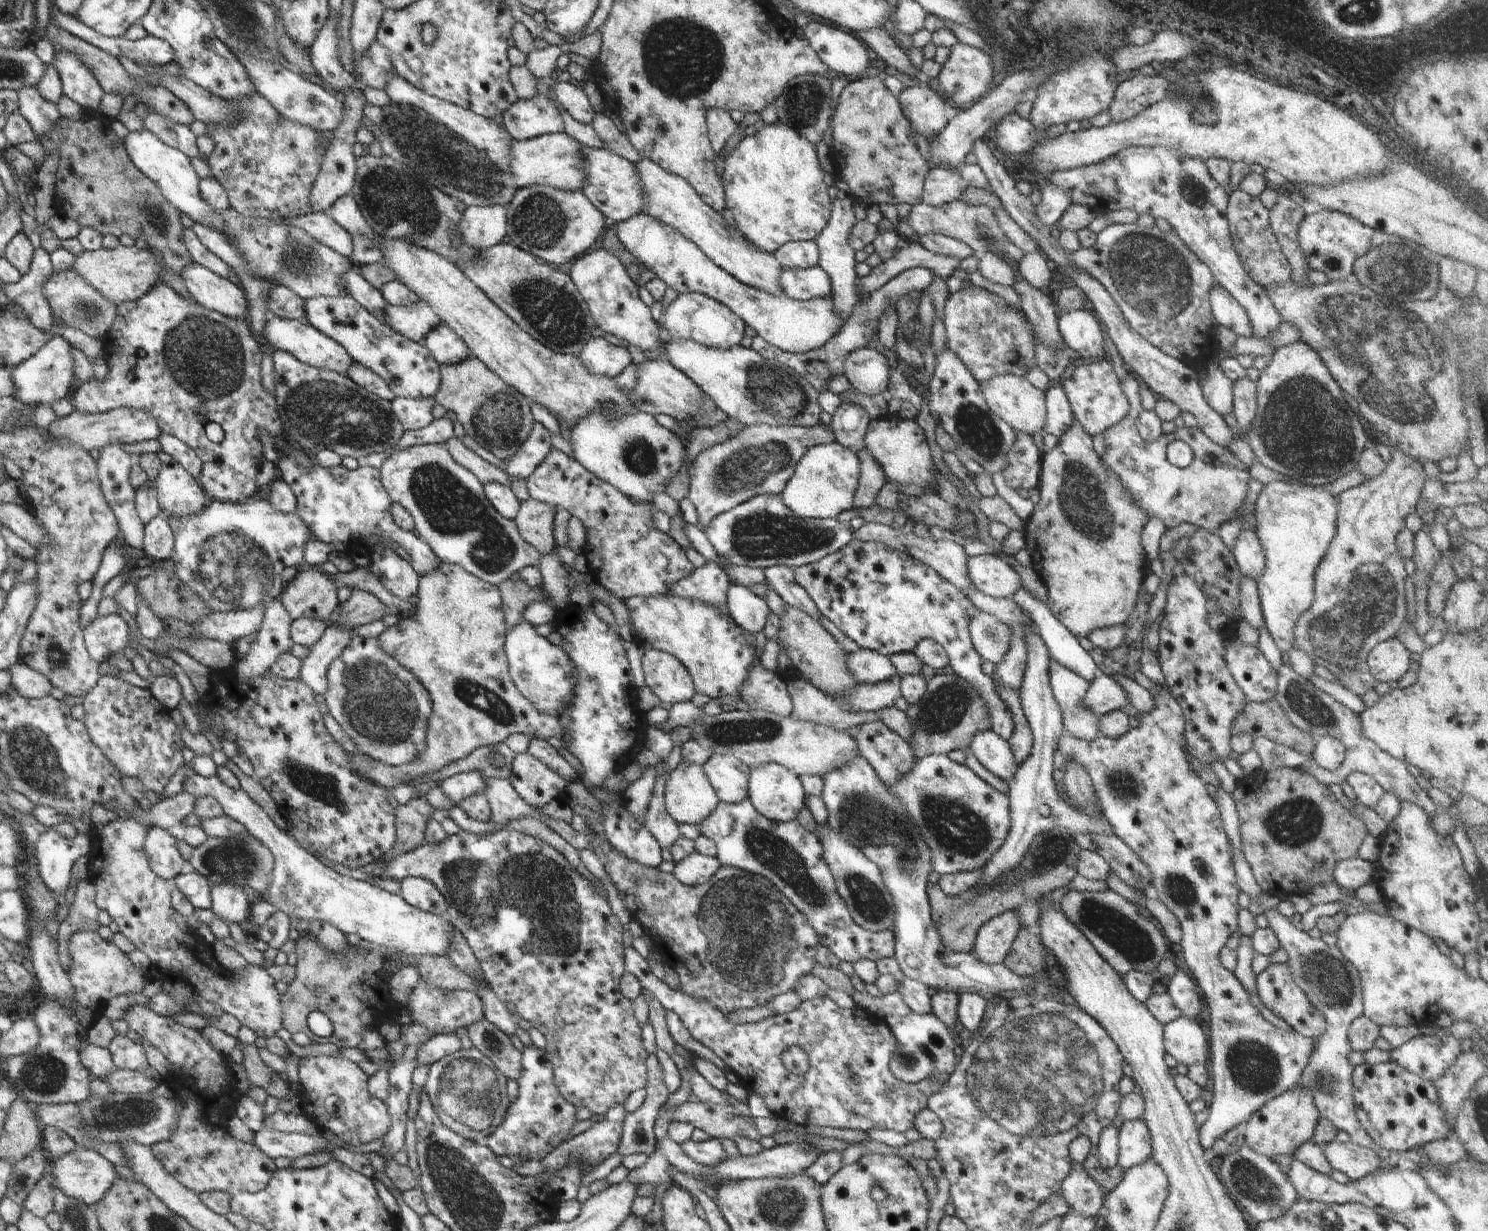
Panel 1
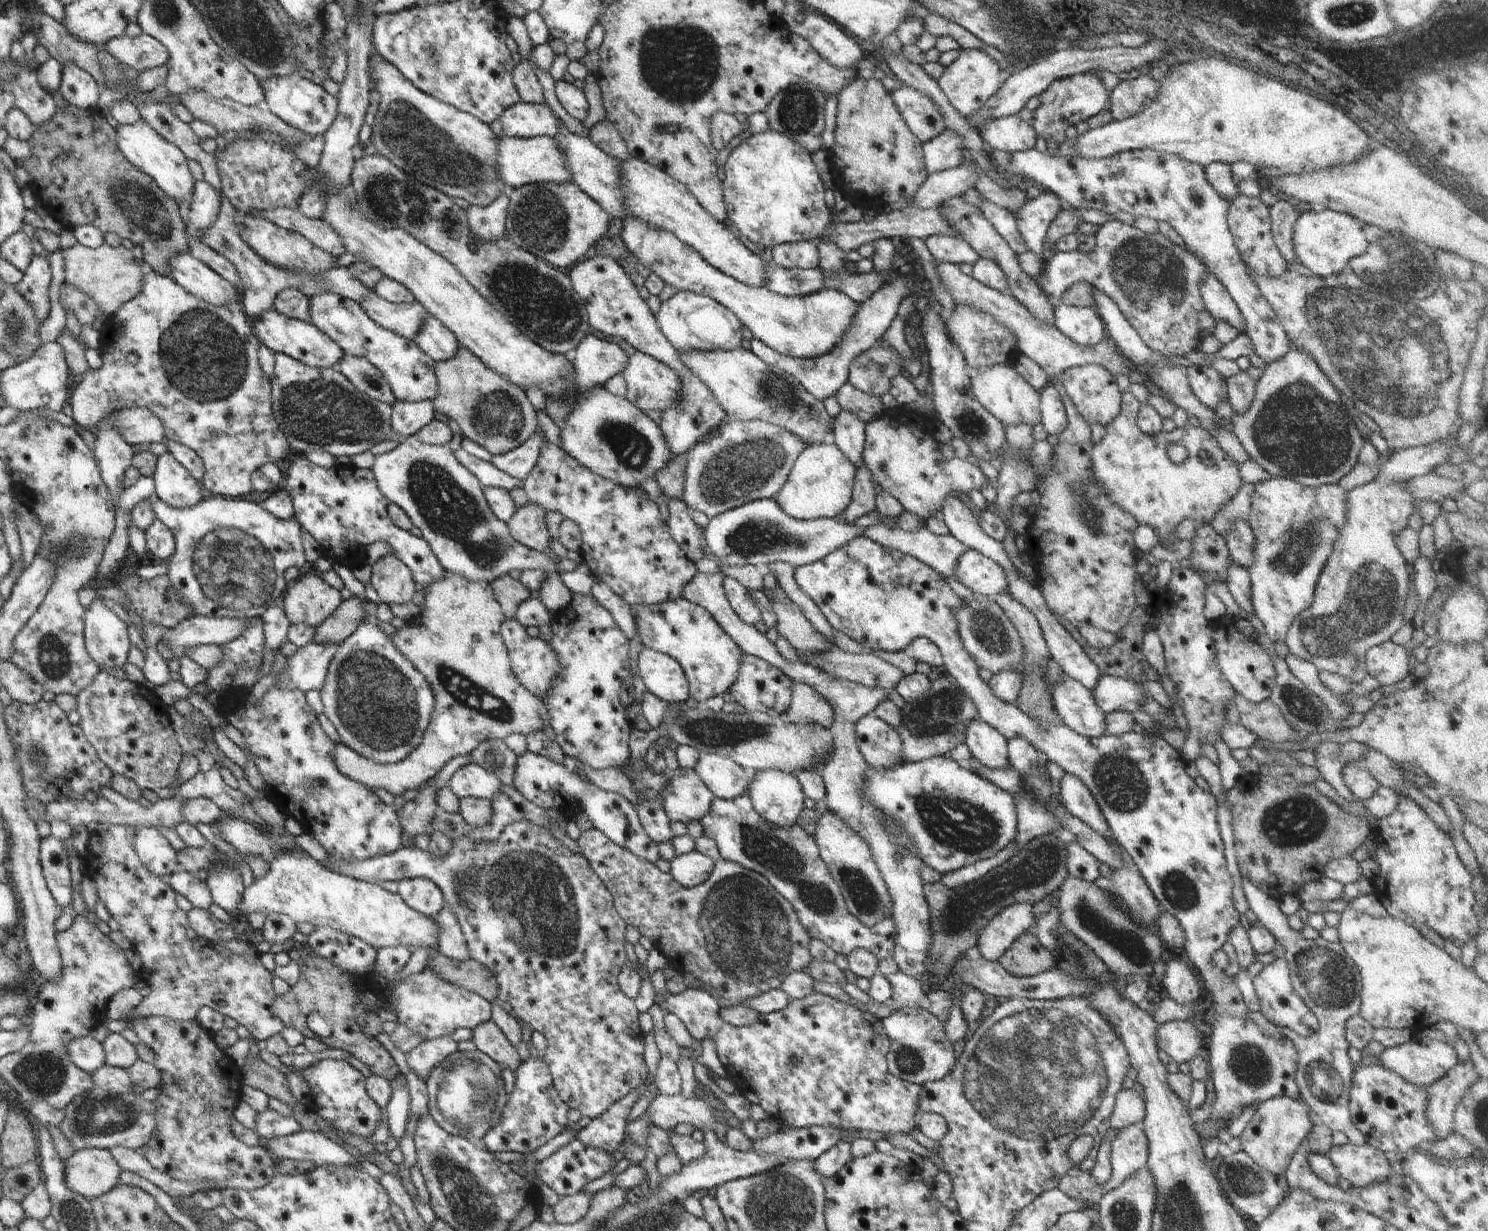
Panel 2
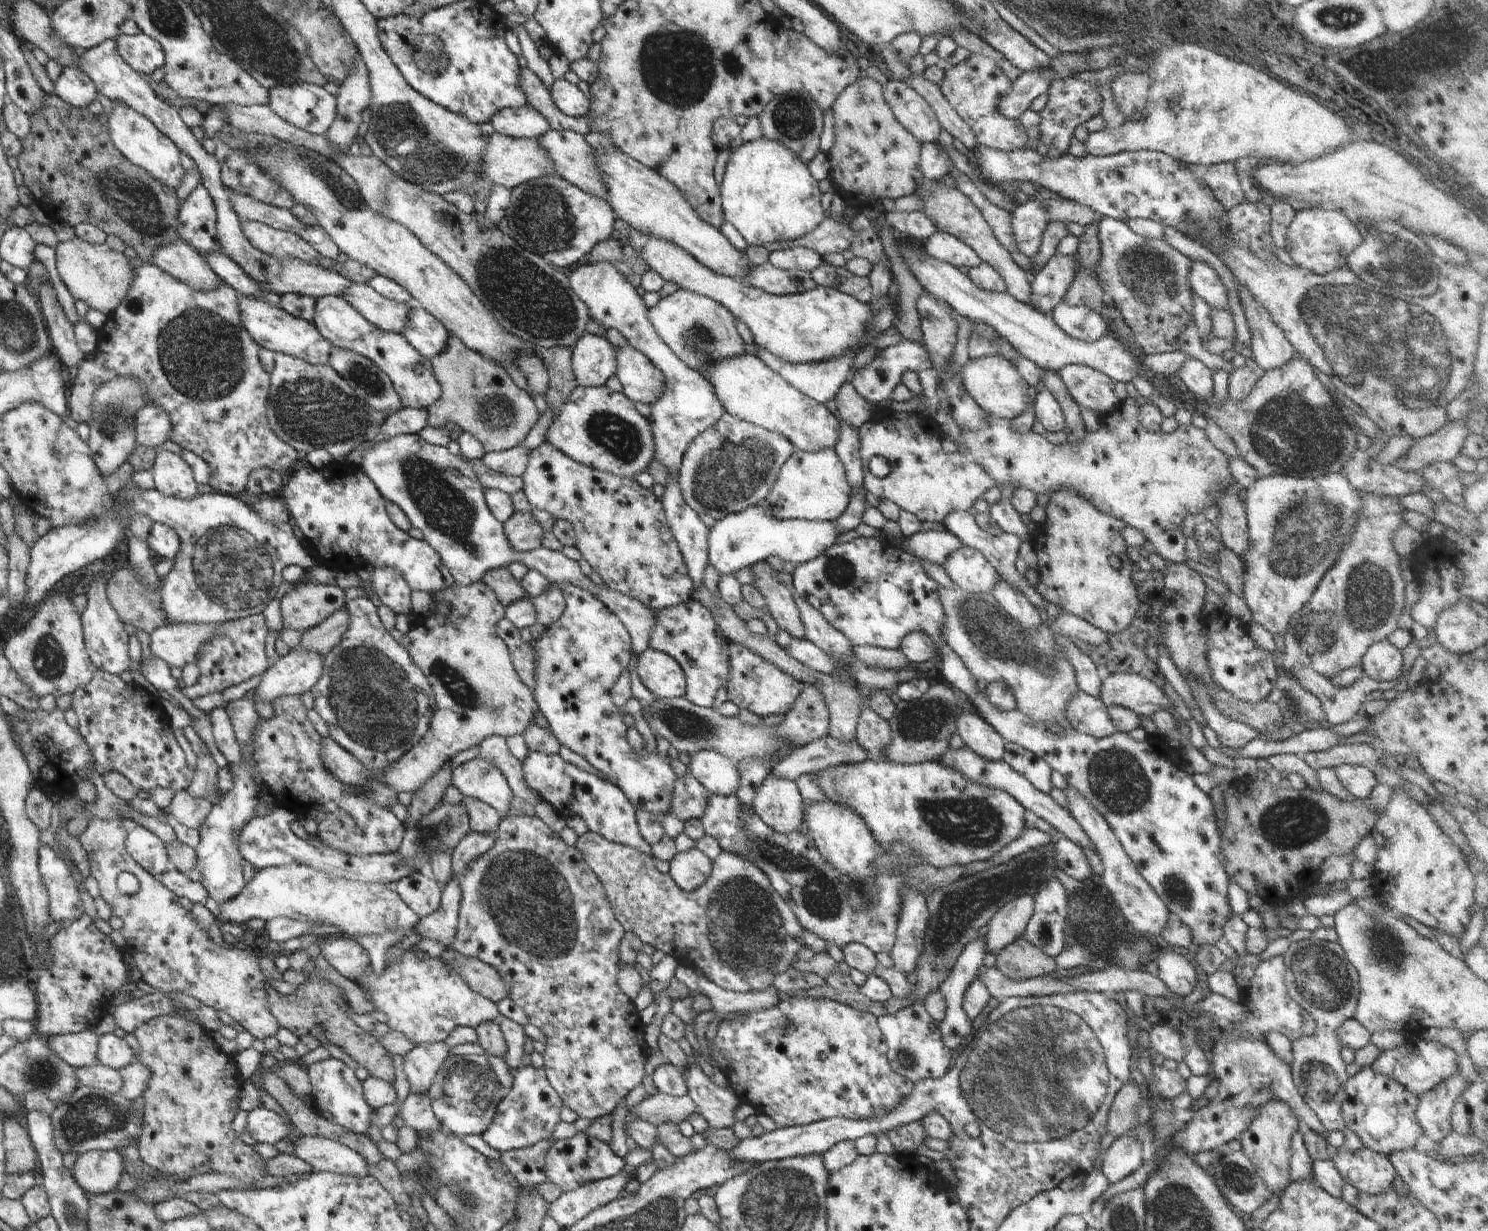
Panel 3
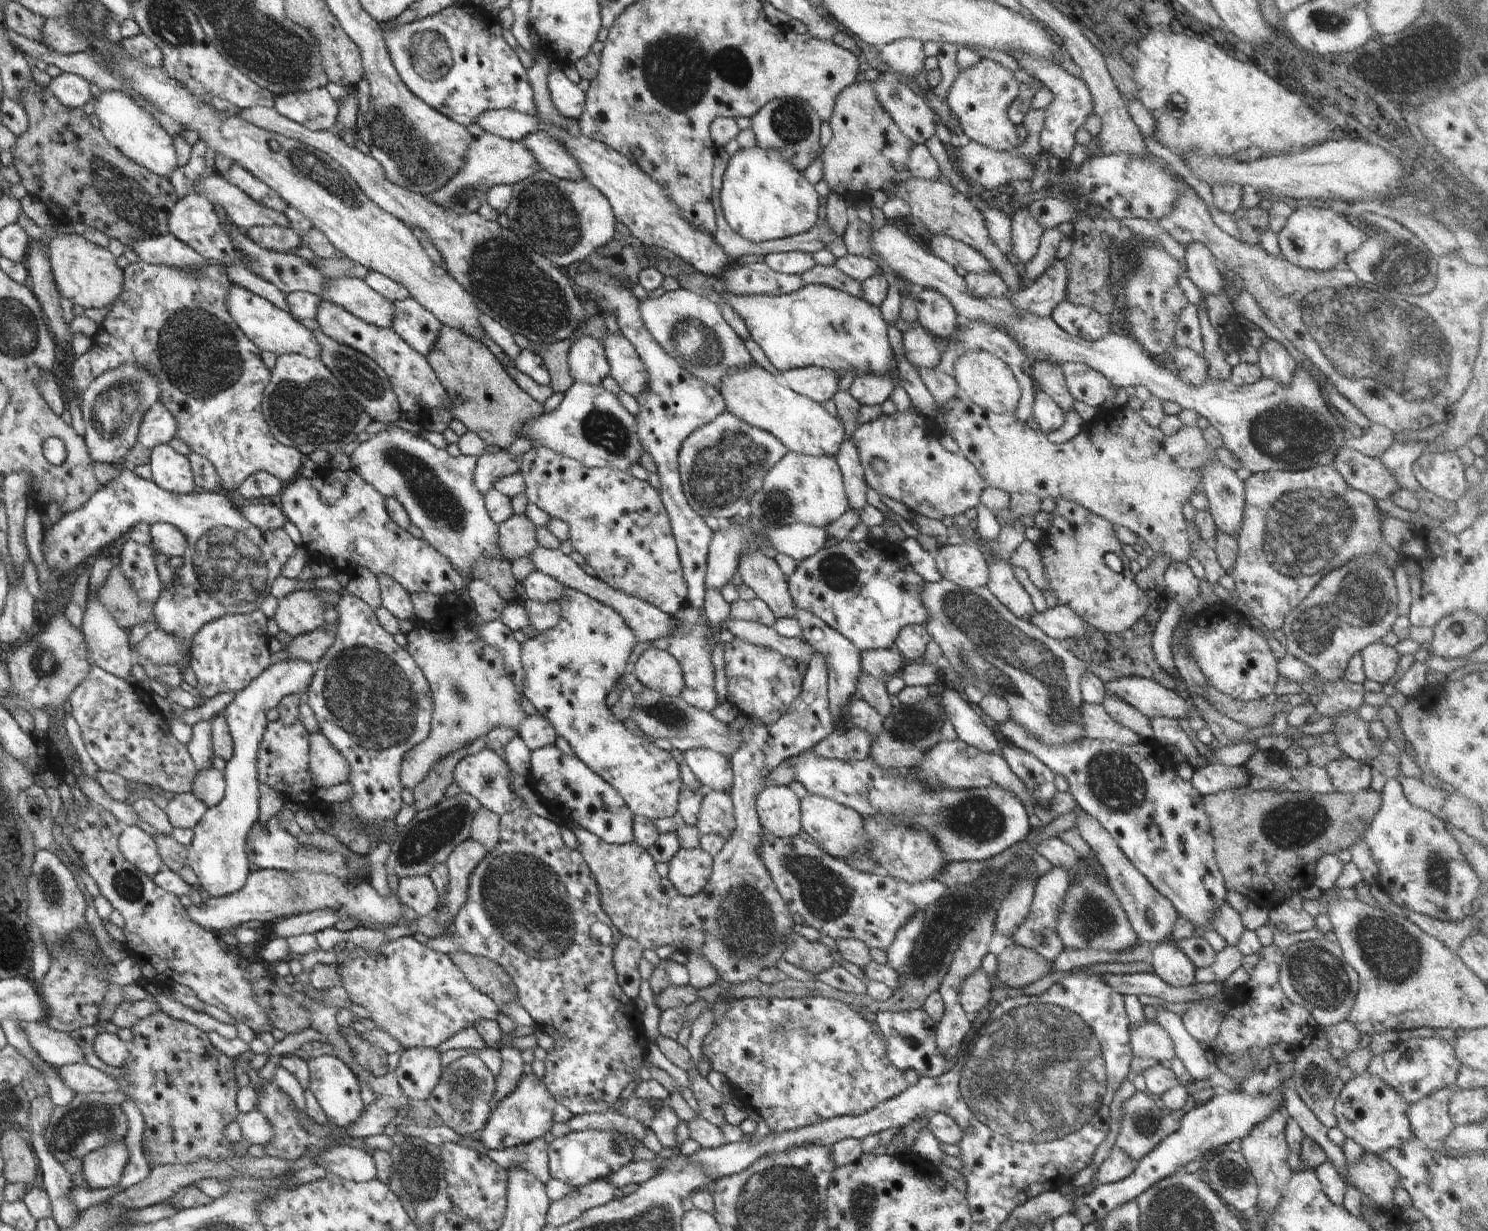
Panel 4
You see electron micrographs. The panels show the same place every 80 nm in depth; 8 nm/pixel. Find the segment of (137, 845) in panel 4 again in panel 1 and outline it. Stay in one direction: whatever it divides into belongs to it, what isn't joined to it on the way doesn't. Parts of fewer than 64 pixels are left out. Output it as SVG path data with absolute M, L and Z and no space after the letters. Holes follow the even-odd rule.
M150 827L145 840L150 868L164 880L171 882L185 871L185 860L177 847L177 838L162 827Z

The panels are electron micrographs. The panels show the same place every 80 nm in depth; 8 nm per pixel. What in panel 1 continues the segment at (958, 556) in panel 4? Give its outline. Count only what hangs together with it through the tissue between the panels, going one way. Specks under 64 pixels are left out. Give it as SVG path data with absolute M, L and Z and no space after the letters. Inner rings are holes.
M969 555L967 569L975 588L991 597L1012 598L1022 587L1018 573L998 555Z

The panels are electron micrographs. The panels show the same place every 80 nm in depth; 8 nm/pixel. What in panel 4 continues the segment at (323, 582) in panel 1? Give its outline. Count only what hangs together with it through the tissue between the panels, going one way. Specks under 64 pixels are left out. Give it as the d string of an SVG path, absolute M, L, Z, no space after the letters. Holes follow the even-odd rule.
M300 590L287 594L279 600L274 620L281 632L286 632L294 639L304 634L310 634L324 625L324 606L336 605L338 598L347 593L325 590L320 594Z

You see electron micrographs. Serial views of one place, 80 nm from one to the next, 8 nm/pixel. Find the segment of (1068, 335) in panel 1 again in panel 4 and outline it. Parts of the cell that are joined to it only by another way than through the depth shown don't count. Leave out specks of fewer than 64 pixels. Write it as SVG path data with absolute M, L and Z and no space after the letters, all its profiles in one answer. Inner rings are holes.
M1064 300L1051 315L1052 321L1070 335L1096 341L1110 333L1110 321L1090 306Z

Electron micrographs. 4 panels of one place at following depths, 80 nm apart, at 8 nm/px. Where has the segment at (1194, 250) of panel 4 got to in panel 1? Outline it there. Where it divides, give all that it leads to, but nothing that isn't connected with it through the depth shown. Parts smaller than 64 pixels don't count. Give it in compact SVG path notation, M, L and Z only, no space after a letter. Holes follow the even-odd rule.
M1217 284L1213 287L1209 292L1209 301L1219 325L1233 330L1238 337L1255 338L1248 313L1223 286Z

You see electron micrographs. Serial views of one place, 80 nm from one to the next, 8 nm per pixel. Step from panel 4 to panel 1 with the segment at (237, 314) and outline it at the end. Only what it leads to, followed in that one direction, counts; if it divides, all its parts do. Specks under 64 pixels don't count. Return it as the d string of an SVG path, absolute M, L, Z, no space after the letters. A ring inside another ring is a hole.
M269 315L263 332L263 344L270 350L280 349L289 352L304 364L318 369L326 369L344 375L353 365L353 358L335 340L324 336L319 330L305 321L288 320L276 315Z

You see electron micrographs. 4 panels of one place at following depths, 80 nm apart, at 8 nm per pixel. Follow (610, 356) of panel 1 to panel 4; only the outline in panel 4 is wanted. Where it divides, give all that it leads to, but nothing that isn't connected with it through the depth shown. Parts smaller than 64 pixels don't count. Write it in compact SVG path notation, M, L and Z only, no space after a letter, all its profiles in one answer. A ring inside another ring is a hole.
M583 336L580 339L574 339L570 351L568 352L568 370L574 382L599 386L602 381L610 375L610 366L604 354L604 348L599 340L590 336Z

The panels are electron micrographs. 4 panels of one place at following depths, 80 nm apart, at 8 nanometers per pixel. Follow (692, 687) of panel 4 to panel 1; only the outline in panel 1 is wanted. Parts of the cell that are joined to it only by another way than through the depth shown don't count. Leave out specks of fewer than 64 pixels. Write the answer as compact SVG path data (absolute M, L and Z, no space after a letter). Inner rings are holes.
M668 594L632 597L625 600L625 605L631 618L631 625L635 630L637 643L641 648L644 650L658 649L674 655L690 673L696 692L716 699L730 696L737 703L744 703L744 711L749 709L746 701L741 700L741 692L749 670L760 660L760 652L755 651L743 630L733 623L730 615L726 616L718 607L710 606L698 599L687 599Z

